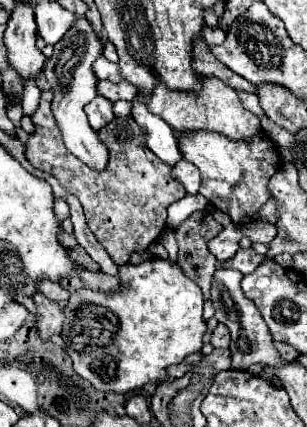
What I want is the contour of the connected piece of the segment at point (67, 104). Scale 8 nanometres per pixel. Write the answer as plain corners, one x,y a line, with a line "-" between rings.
80,17
70,31
64,35
64,39
60,39
54,45
54,55
48,59
48,63
44,65
44,75
50,83
50,91
54,93
52,99
52,115
58,123
58,129
62,133
62,141
66,145
66,149
78,157
82,163
90,165
96,171
106,169
108,163
108,147
98,139
98,133
88,125
84,107
98,95
96,93
96,75
92,71
92,63
98,55
102,55
102,41
94,35
92,25
86,21
86,17

